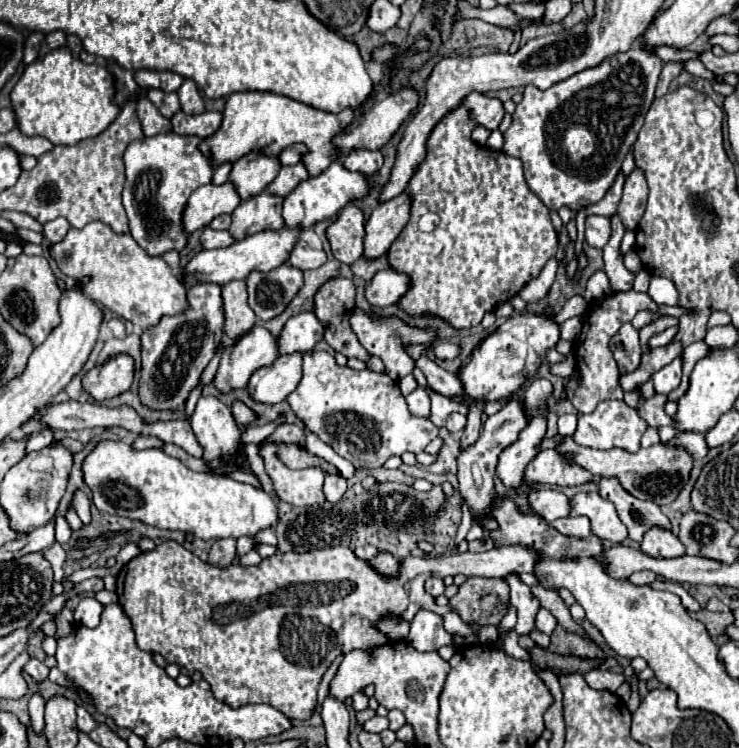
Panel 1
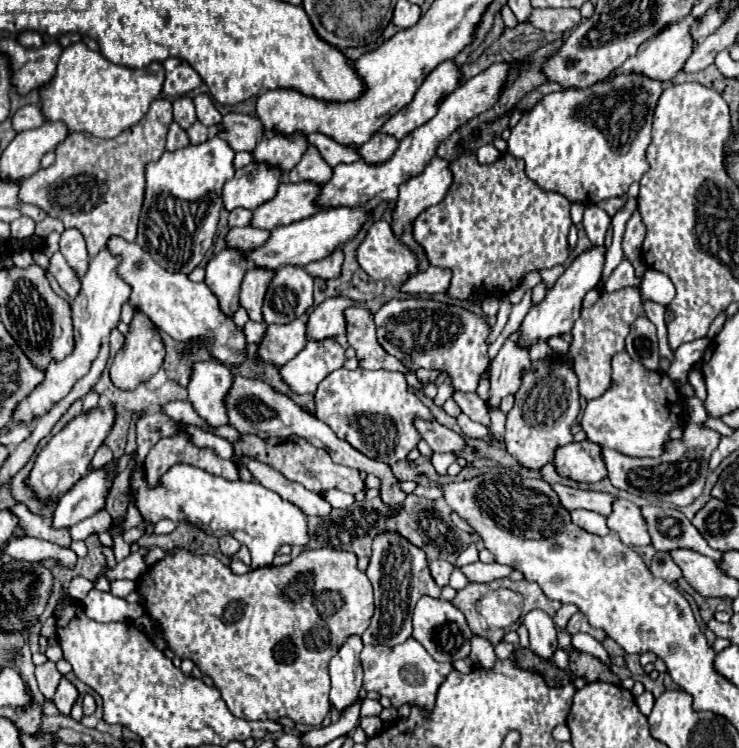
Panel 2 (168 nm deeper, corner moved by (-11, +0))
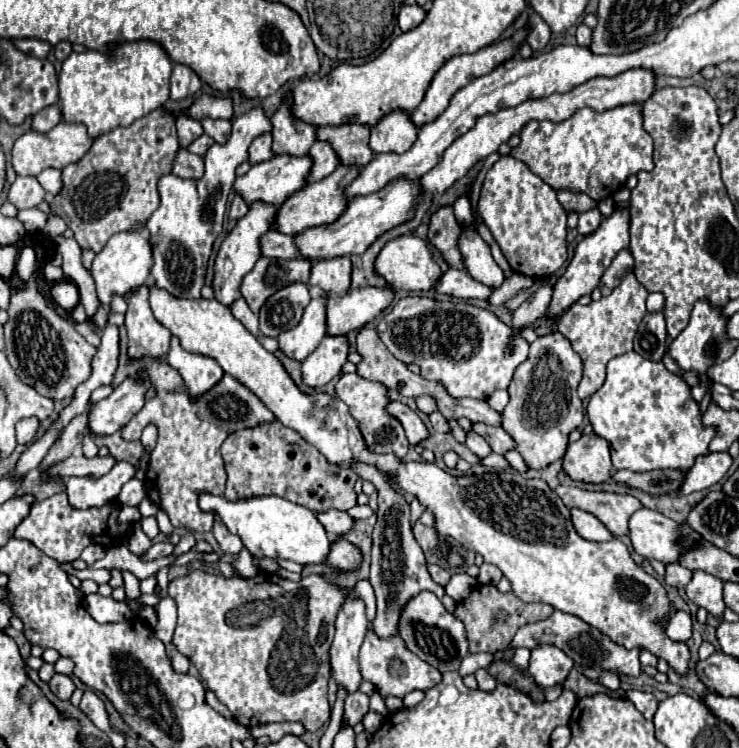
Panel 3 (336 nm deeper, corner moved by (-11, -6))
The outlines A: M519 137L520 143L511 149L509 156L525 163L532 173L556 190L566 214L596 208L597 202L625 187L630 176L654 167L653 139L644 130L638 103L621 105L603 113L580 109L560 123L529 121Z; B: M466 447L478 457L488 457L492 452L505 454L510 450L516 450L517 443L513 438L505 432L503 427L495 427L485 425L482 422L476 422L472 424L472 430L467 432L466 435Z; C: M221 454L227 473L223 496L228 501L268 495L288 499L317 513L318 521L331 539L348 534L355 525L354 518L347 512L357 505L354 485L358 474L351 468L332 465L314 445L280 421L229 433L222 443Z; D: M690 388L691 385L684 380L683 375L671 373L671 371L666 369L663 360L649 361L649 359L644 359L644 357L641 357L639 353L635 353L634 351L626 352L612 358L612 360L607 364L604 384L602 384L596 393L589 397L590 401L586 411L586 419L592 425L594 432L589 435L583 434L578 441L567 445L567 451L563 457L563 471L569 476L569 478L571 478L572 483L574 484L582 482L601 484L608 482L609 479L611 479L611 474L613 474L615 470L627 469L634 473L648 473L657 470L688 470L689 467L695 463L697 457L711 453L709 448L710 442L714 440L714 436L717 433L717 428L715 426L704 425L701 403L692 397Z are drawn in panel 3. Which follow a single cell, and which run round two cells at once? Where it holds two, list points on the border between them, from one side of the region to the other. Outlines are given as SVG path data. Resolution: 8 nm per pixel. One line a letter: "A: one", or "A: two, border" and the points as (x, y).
A: two, border (556, 190), (558, 188), (565, 188), (576, 192), (585, 192), (597, 201)
B: two, border (472, 430), (483, 438), (492, 451)
C: two, border (346, 512), (331, 508), (317, 513)
D: two, border (593, 433), (601, 436), (609, 444), (610, 460), (614, 470)

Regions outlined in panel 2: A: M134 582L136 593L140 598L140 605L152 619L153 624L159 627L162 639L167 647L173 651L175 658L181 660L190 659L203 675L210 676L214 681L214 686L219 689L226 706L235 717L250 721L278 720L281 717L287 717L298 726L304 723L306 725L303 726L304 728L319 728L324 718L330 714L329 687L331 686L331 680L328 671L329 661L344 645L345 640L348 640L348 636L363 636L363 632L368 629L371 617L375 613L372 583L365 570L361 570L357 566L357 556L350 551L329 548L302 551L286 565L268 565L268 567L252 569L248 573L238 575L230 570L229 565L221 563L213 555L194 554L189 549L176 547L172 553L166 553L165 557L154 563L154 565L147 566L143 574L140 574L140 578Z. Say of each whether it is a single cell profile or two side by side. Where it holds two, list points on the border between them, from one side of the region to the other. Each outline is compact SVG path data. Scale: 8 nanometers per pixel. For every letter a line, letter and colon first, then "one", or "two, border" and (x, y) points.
A: one

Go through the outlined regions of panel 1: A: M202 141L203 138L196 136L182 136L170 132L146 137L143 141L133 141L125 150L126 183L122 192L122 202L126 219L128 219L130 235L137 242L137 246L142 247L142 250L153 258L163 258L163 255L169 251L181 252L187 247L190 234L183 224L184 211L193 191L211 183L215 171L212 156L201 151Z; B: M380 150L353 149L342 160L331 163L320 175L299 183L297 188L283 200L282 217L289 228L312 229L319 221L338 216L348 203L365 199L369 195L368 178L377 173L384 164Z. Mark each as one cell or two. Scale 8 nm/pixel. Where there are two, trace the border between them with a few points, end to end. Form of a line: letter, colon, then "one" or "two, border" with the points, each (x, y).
A: one
B: two, border (342, 160), (342, 163), (350, 170), (362, 172), (368, 177)

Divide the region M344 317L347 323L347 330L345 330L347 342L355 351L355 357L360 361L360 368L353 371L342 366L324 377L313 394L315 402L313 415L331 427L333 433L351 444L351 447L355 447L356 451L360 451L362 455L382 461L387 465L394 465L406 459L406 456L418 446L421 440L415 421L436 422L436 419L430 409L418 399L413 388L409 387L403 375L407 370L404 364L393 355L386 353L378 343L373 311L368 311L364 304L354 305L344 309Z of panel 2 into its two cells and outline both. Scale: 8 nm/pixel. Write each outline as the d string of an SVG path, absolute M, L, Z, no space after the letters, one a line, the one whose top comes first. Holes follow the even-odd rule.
M364 304L344 309L347 323L345 334L351 349L355 351L362 369L386 369L404 374L407 370L400 360L389 355L378 343L373 311L368 311Z
M342 366L324 377L313 394L313 398L315 402L313 415L316 418L331 427L333 433L351 444L351 447L355 447L356 451L360 451L362 455L382 461L387 465L394 465L398 461L406 459L410 451L418 446L421 436L416 428L415 421L436 422L430 409L418 399L419 397L413 388L409 387L404 375L386 369L368 370L358 368L353 371Z

